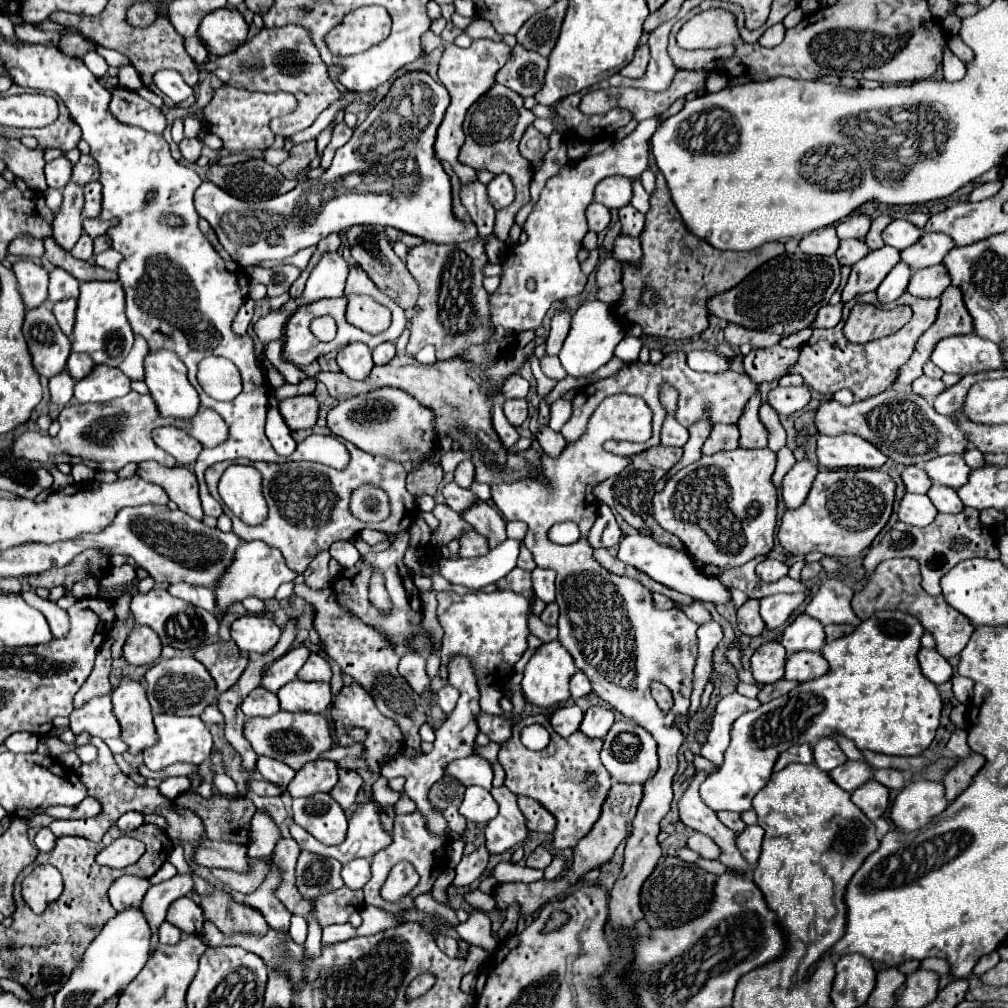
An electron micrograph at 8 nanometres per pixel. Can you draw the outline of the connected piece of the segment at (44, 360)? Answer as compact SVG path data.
M41 304L33 310L27 310L23 336L27 340L37 374L51 378L65 368L71 354L71 340L57 326L51 306Z

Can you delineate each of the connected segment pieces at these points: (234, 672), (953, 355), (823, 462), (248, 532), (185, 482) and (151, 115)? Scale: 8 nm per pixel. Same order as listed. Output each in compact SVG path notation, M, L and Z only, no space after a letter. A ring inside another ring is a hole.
M233 640L229 642L215 642L209 646L203 646L199 650L195 650L193 654L213 676L215 684L217 684L217 692L225 692L229 690L241 676L241 672L245 670L249 658L243 650L237 648L237 644Z
M977 334L949 336L941 340L931 354L931 362L943 372L959 376L989 372L1003 366L1001 348L991 340L979 338Z
M855 434L819 436L817 458L819 466L825 470L841 470L841 468L877 470L887 462L887 456L881 450L877 450L871 442L857 438Z
M349 444L351 454L351 466L345 470L327 468L317 462L283 462L283 464L269 464L267 462L251 462L257 470L261 470L263 476L263 494L269 504L269 518L257 526L249 526L229 510L218 493L218 483L221 474L230 466L233 461L217 463L205 472L205 482L209 486L211 494L222 506L223 512L233 520L233 532L241 536L245 542L251 540L263 540L269 546L275 546L283 552L287 566L295 570L297 574L303 574L309 562L321 552L329 550L333 542L337 540L351 540L361 532L363 528L371 528L365 522L359 522L349 514L351 492L361 482L371 482L383 488L391 502L391 516L385 522L377 524L377 530L387 532L391 536L399 534L401 530L409 530L409 524L413 522L415 512L415 500L405 488L405 476L407 470L403 464L391 462L383 456L373 456L357 446Z
M141 462L137 466L137 476L147 482L159 484L169 494L169 500L173 500L189 516L201 520L203 510L197 492L197 478L191 470L187 470L185 466L167 468L157 462Z
M121 86L111 88L111 114L127 126L137 126L153 134L163 134L167 128L167 118L161 110Z

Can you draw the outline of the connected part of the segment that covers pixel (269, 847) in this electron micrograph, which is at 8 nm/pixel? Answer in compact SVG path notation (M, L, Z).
M261 810L255 812L251 820L251 844L249 844L249 856L253 858L265 858L273 852L275 842L281 838L279 828L275 822Z

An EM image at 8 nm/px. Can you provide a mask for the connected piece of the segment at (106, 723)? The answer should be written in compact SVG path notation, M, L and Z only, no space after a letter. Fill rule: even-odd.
M111 694L93 698L83 708L73 710L69 720L69 728L75 734L89 732L91 736L99 736L101 740L121 736L121 726L117 726L117 718L111 712Z

